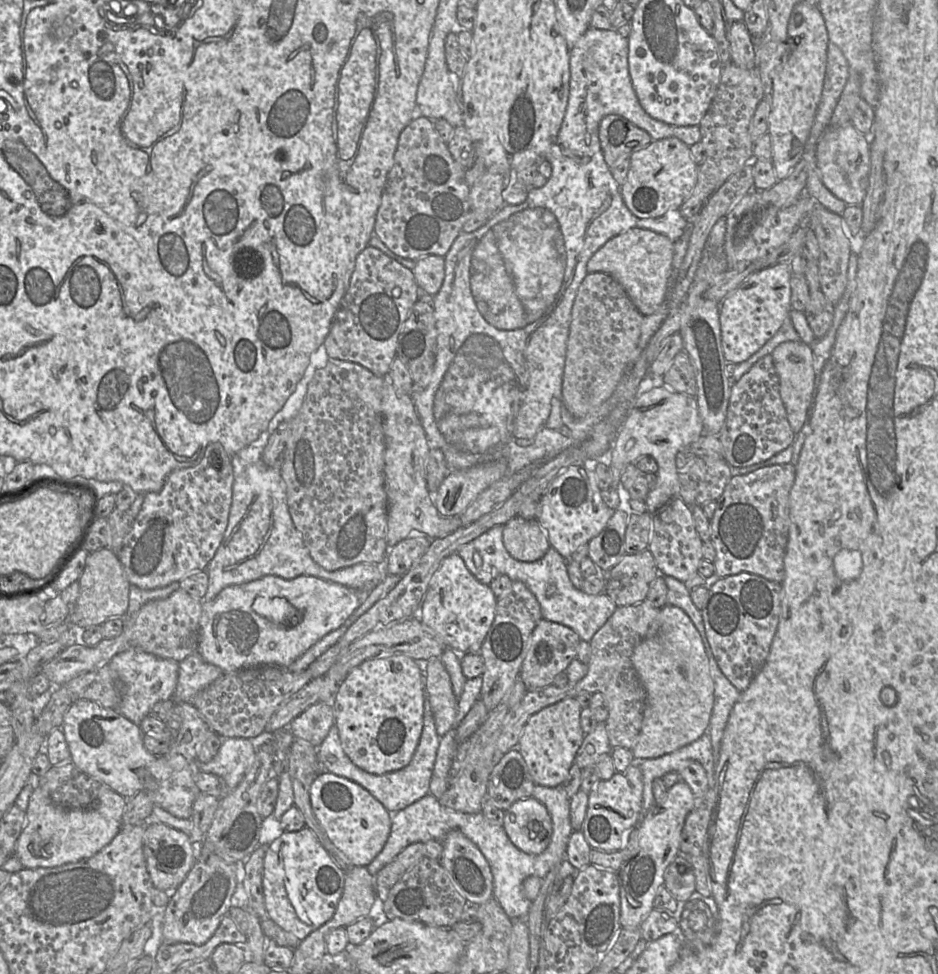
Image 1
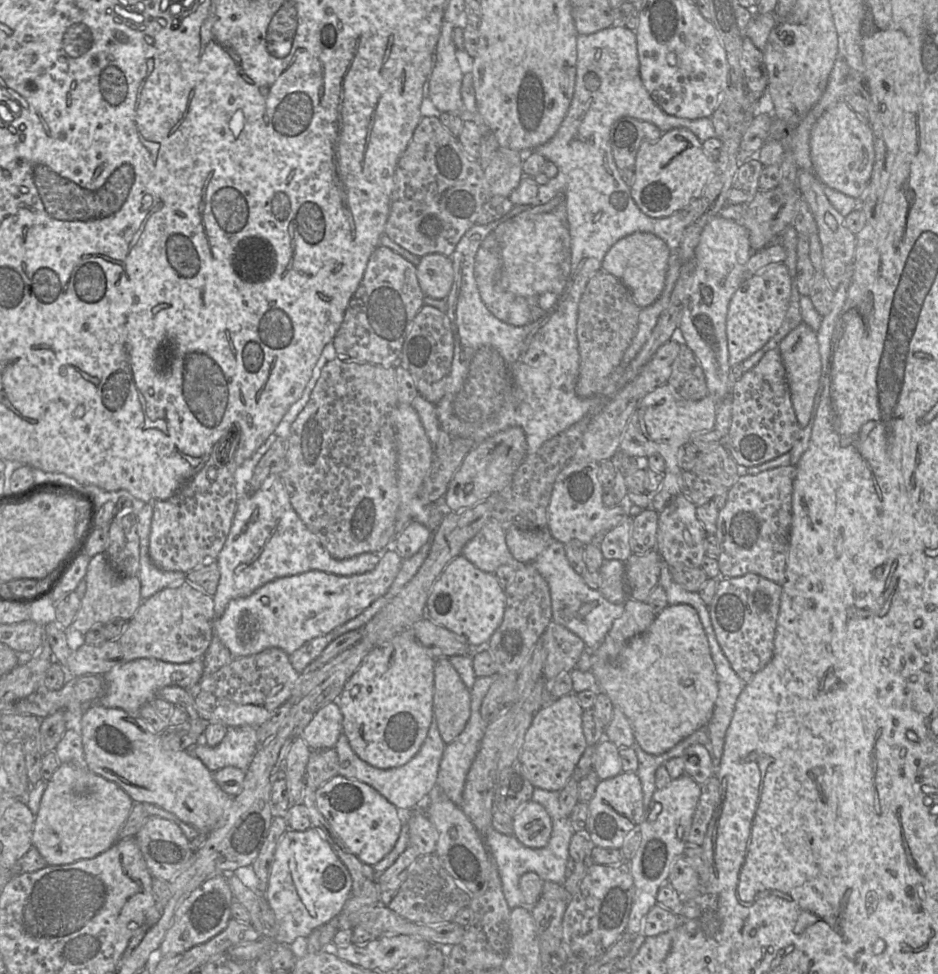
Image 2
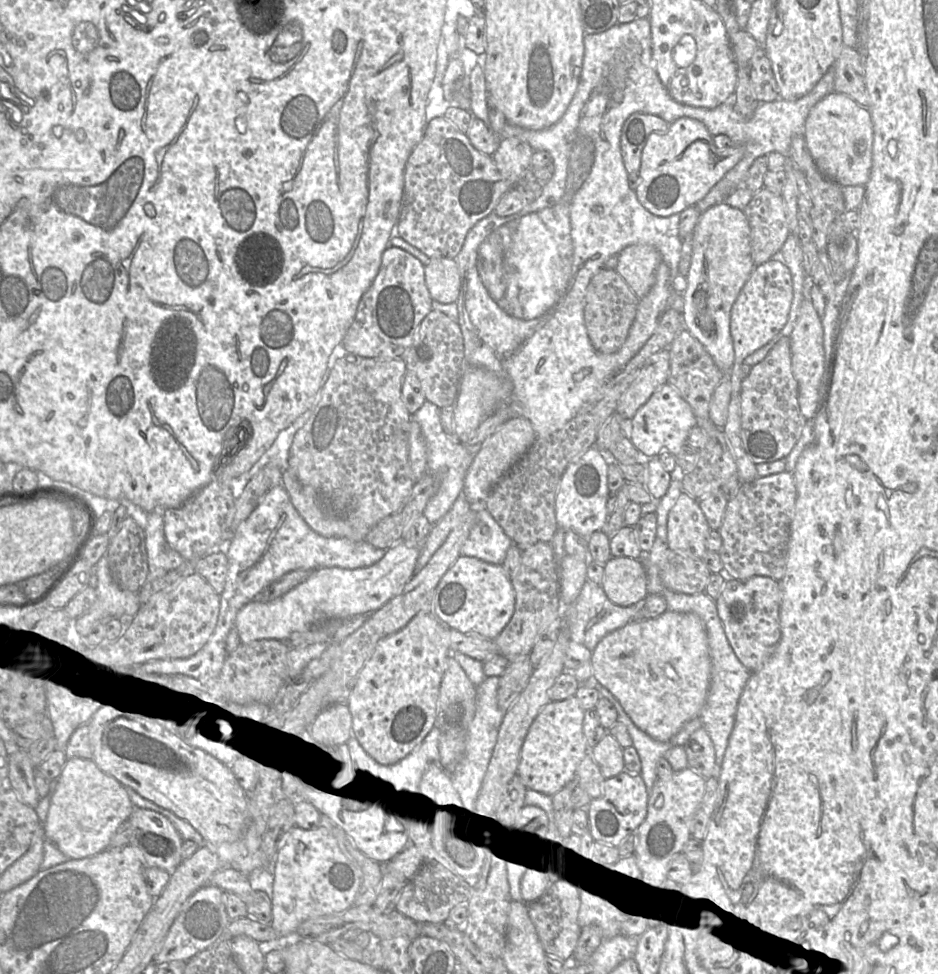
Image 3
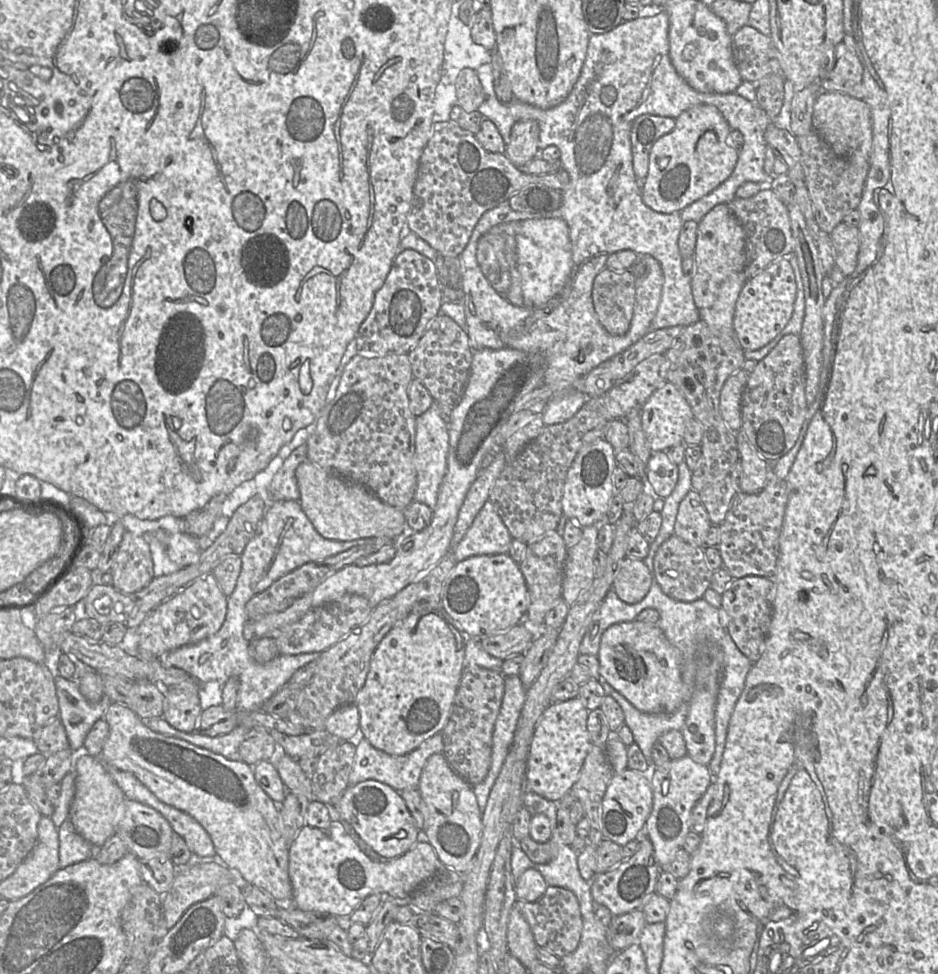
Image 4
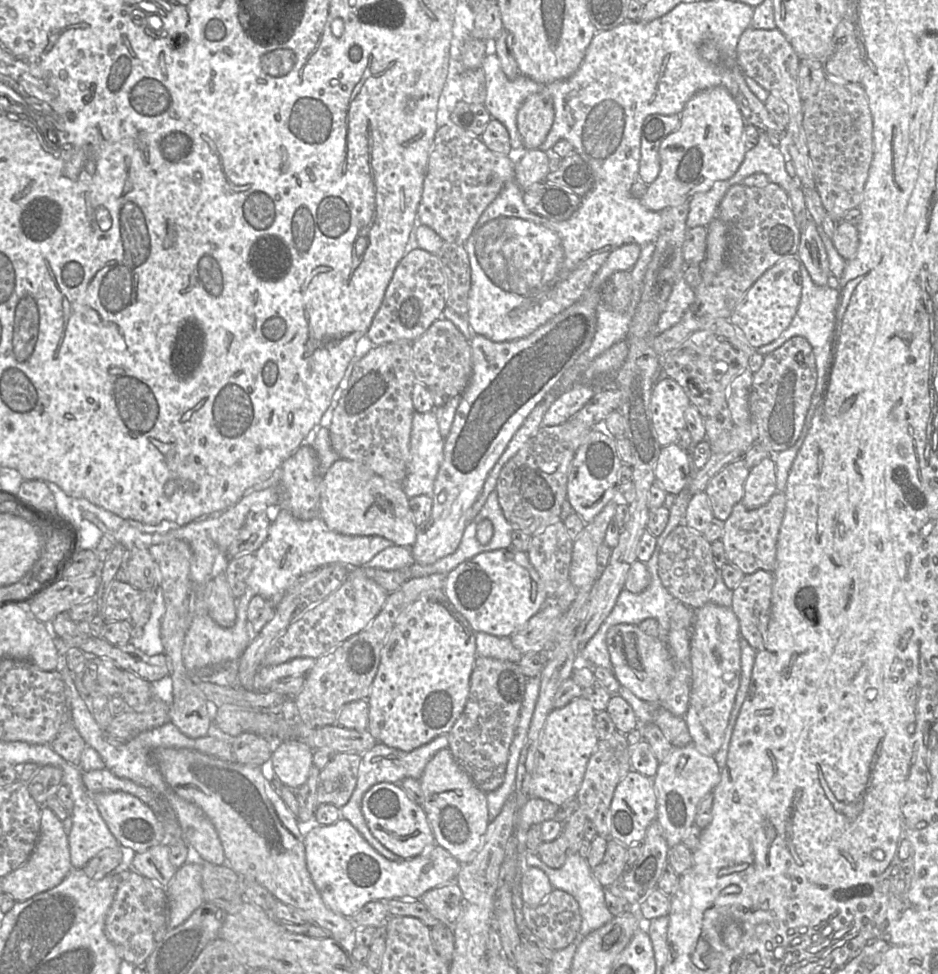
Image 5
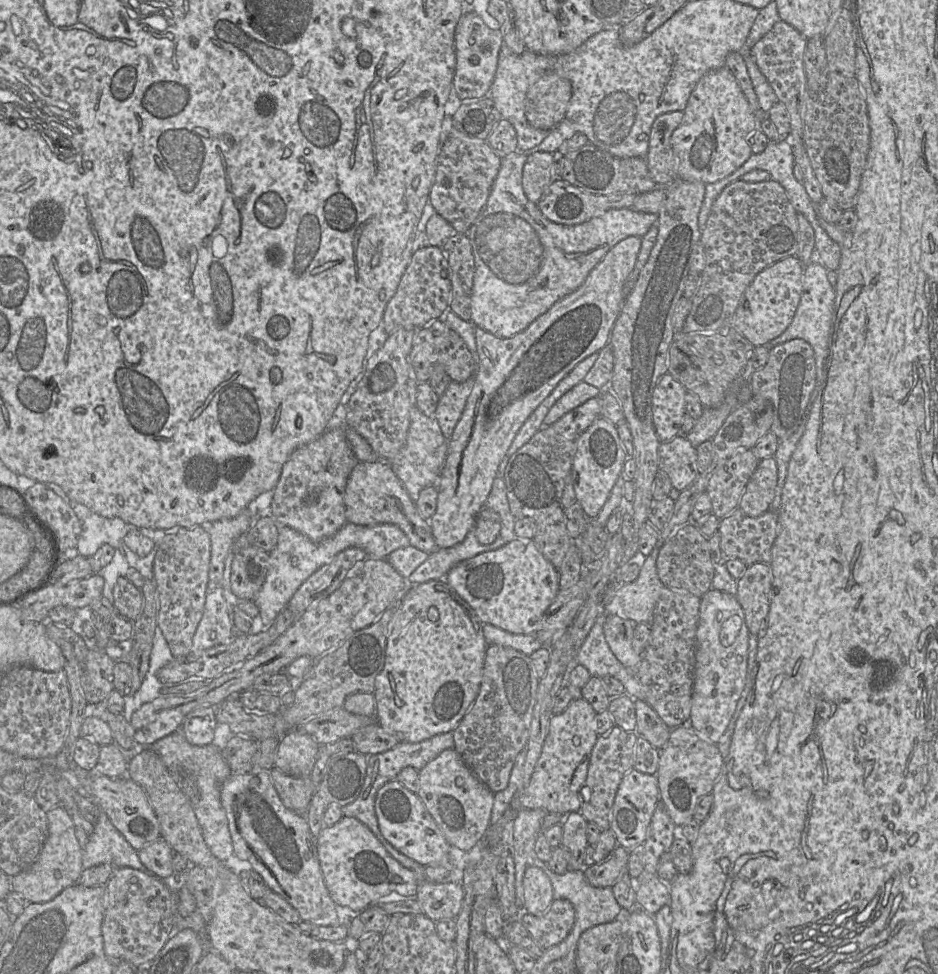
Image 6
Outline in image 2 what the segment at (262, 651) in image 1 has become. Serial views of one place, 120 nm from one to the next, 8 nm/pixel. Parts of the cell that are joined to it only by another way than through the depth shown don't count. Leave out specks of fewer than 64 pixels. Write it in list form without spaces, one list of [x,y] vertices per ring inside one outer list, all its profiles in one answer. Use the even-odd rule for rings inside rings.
[[[384,549],[380,553],[380,560],[376,567],[363,574],[341,576],[311,570],[298,575],[275,579],[247,597],[231,600],[224,613],[215,620],[214,634],[234,658],[254,655],[272,647],[280,648],[290,655],[307,641],[326,635],[336,627],[353,619],[376,599],[383,596],[399,572],[402,561],[394,549]]]

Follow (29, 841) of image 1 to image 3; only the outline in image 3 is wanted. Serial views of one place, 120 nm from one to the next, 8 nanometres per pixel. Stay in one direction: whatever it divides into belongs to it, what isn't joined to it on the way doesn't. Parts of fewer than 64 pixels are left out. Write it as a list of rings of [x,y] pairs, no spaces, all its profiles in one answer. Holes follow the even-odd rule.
[[[71,758],[58,778],[42,825],[45,839],[53,842],[68,859],[97,855],[108,848],[114,833],[134,809],[125,787],[100,770],[93,760]]]

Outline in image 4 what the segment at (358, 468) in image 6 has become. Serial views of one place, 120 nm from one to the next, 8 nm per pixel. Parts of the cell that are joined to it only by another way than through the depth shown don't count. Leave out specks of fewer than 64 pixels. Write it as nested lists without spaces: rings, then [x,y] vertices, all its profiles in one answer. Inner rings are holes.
[[[302,462],[295,472],[300,497],[298,502],[303,512],[311,521],[315,530],[324,538],[337,541],[348,541],[371,537],[389,537],[397,539],[403,536],[407,530],[404,510],[395,508],[383,502],[365,486],[352,482],[331,471],[311,463]]]

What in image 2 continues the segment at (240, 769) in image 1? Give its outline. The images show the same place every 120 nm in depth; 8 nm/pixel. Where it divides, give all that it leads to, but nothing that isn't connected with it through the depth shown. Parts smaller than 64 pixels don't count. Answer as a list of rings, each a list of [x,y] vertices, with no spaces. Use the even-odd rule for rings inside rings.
[[[228,727],[226,736],[219,745],[209,747],[206,744],[198,744],[189,748],[192,749],[192,755],[198,758],[212,773],[229,766],[246,771],[258,751],[257,727]]]

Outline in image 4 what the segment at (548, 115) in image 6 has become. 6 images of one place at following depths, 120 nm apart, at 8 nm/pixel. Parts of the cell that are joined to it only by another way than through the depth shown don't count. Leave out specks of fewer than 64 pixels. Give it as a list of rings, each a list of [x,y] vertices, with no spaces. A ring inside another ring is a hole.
[[[535,120],[516,122],[504,154],[516,166],[523,167],[540,153],[538,148],[540,128]]]

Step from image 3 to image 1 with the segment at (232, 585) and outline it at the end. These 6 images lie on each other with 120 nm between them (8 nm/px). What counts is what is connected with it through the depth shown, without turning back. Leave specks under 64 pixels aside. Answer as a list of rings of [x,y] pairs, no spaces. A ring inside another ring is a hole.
[[[262,461],[248,466],[239,476],[234,477],[227,528],[205,570],[209,583],[203,602],[212,601],[228,586],[245,584],[267,575],[283,579],[309,575],[344,585],[362,594],[376,587],[384,575],[381,564],[377,563],[362,562],[333,571],[317,564],[293,524],[280,469],[269,467]]]

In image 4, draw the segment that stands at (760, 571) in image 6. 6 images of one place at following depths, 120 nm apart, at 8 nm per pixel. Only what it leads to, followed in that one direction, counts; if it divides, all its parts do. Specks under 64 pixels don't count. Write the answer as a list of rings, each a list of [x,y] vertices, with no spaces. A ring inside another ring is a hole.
[[[748,575],[733,579],[721,594],[721,607],[724,610],[727,630],[738,649],[752,663],[759,660],[768,637],[773,613],[773,591],[774,582],[772,579]]]

